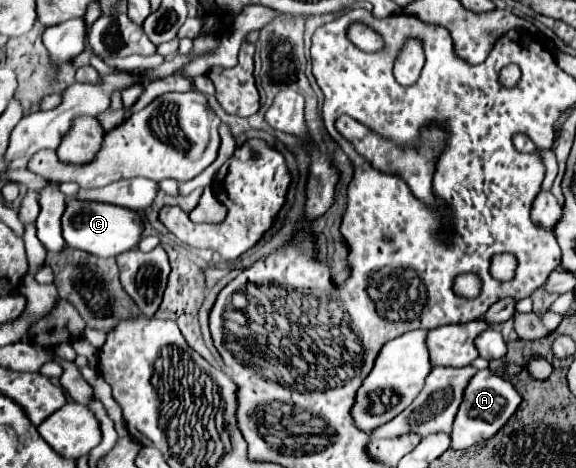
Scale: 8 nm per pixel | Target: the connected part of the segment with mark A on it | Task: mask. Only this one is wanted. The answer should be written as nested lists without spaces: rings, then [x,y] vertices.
[[[478,371],[464,389],[464,399],[460,403],[460,411],[456,413],[452,433],[450,433],[450,447],[452,449],[468,449],[474,443],[490,439],[498,433],[498,429],[514,415],[516,407],[520,405],[520,395],[504,377],[486,371]]]

